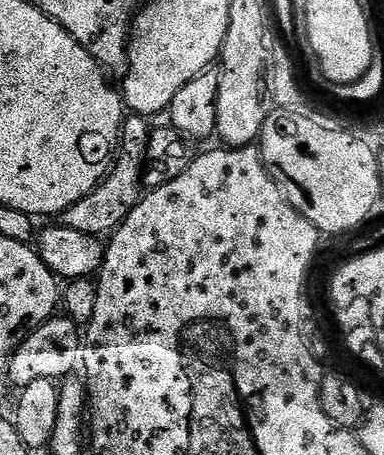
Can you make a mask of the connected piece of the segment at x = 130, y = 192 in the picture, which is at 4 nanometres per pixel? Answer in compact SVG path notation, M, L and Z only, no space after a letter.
M130 114L125 120L123 138L115 155L115 162L101 184L90 195L75 201L59 216L59 223L67 229L98 237L108 236L117 230L131 209L140 201L143 194L145 164L149 158L149 134L151 123L144 115Z

